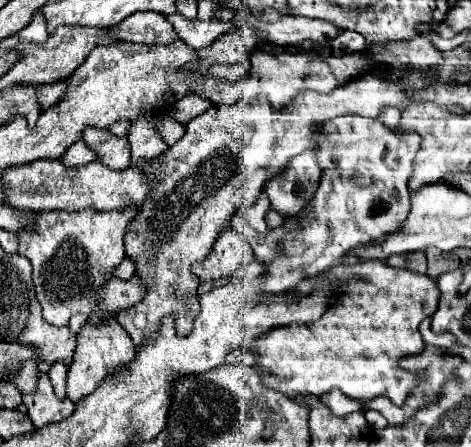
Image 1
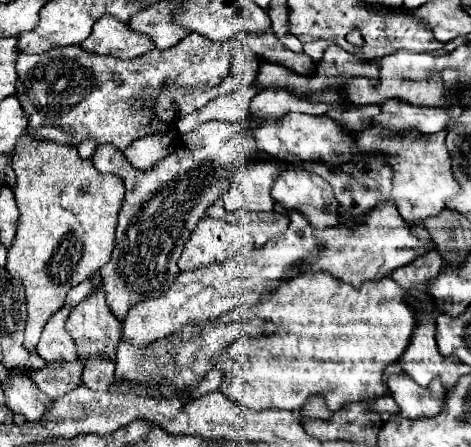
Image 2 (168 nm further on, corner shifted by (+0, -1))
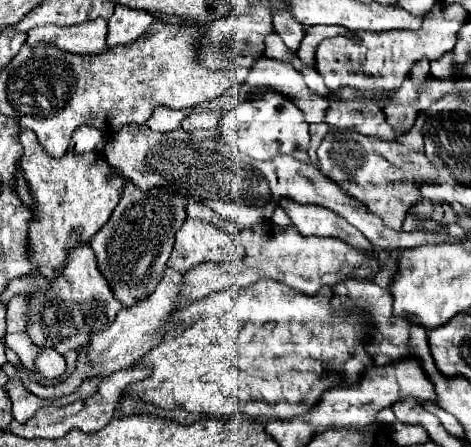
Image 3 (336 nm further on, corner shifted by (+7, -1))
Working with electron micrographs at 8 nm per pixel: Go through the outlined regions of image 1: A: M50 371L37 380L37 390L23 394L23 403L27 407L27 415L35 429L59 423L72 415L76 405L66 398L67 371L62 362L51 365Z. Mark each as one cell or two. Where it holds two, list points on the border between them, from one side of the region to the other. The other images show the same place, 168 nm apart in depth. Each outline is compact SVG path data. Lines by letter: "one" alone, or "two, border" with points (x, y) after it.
A: two, border (47, 373), (55, 395), (61, 399), (65, 398)

